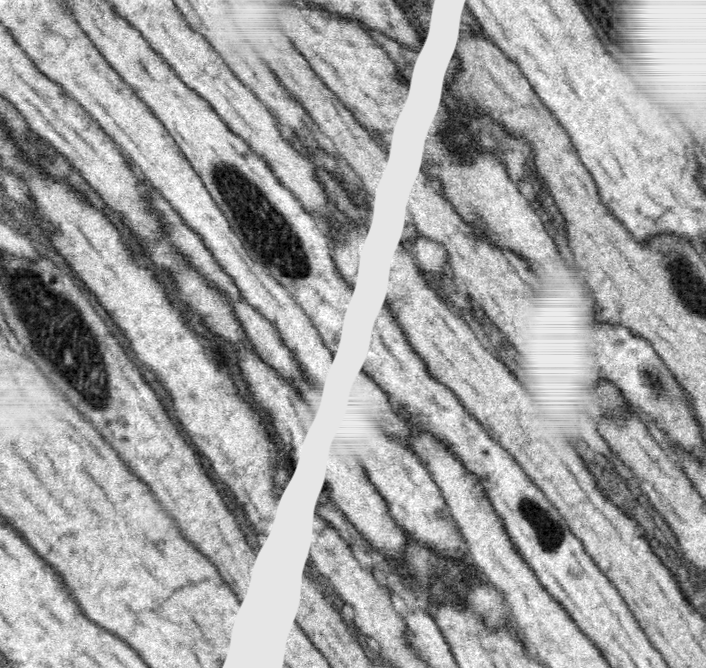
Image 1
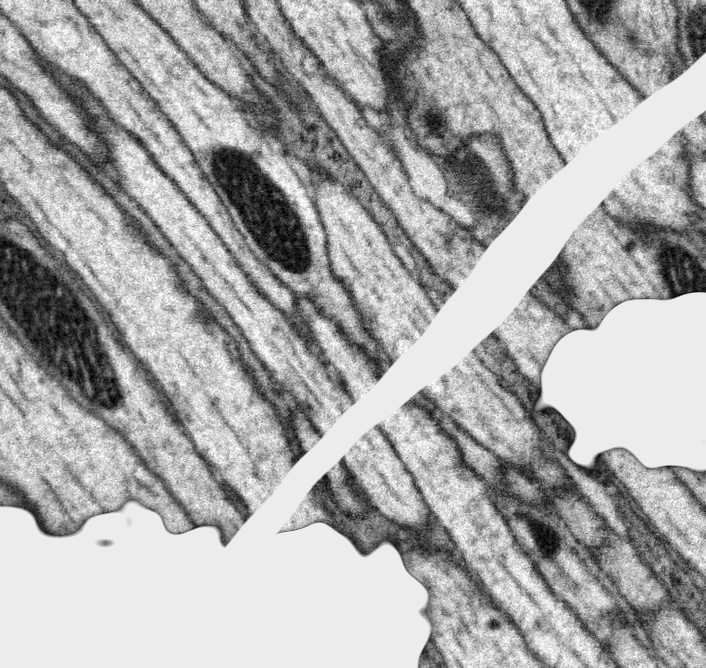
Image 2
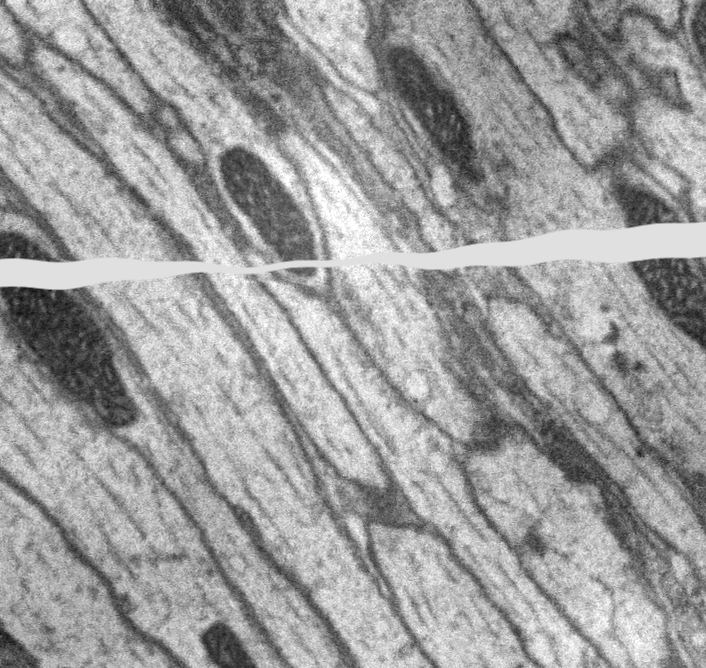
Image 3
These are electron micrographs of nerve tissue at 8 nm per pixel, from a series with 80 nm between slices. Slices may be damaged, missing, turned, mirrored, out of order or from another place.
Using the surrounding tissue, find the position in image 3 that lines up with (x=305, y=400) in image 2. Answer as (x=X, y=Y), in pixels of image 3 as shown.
(x=314, y=424)

